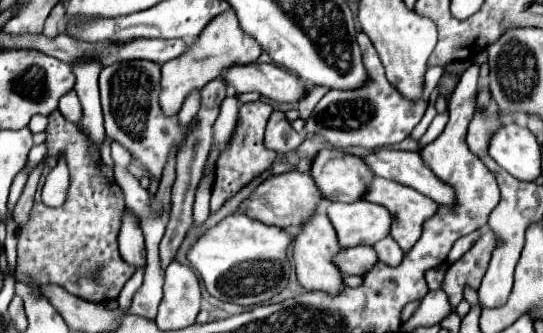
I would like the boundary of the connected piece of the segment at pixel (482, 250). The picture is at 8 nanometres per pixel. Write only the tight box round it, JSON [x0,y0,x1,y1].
[442,231,498,307]

